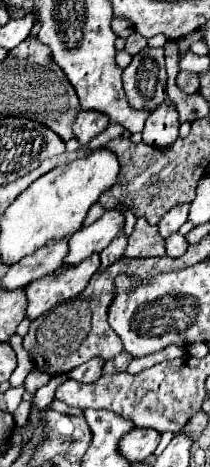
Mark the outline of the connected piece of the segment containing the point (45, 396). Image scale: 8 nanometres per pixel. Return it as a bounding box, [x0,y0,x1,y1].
[32,374,68,408]

